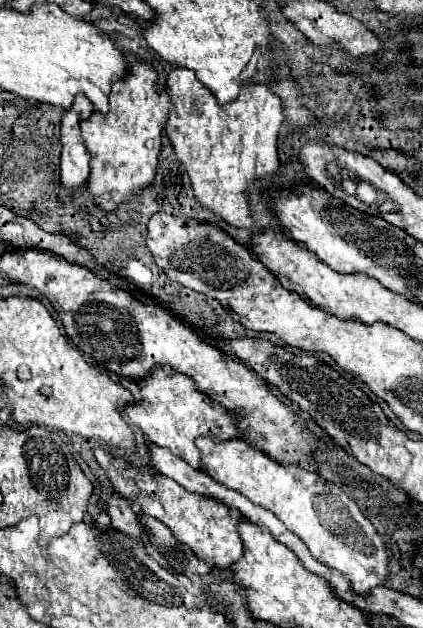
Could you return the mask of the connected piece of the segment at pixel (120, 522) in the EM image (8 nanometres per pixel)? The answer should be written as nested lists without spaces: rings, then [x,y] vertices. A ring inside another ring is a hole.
[[[112,492],[110,498],[104,502],[104,510],[110,514],[112,526],[116,530],[134,538],[140,538],[140,534],[144,532],[138,522],[138,516],[132,512],[132,502],[124,500],[120,494]]]

